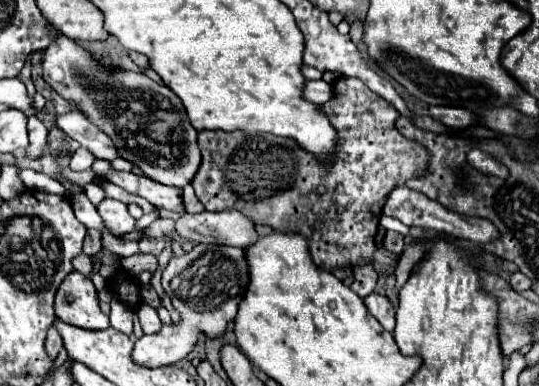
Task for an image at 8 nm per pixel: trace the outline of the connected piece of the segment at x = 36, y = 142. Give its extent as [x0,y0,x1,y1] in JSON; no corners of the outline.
[25,115,49,158]

